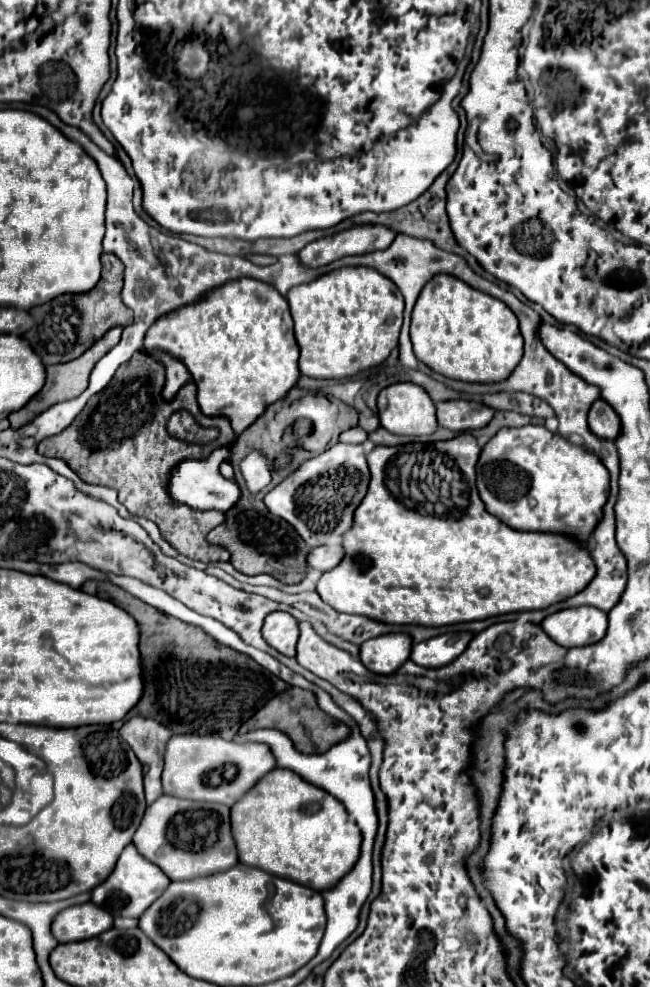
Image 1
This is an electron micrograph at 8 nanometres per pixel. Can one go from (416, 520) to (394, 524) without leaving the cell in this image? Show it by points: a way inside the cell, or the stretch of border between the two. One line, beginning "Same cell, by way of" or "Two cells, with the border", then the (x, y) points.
Same cell, by way of (405, 520)

